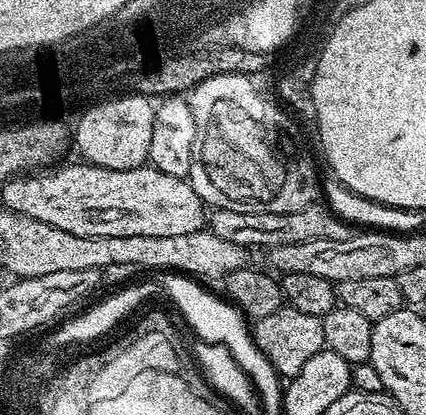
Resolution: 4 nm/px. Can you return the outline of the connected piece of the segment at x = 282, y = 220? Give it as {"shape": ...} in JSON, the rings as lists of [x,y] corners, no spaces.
{"shape":[[[314,203],[296,213],[279,214],[259,212],[257,214],[235,213],[234,210],[216,208],[209,217],[209,229],[222,240],[231,241],[244,249],[265,247],[272,249],[279,245],[299,244],[309,240],[349,240],[352,230],[324,204]]]}

